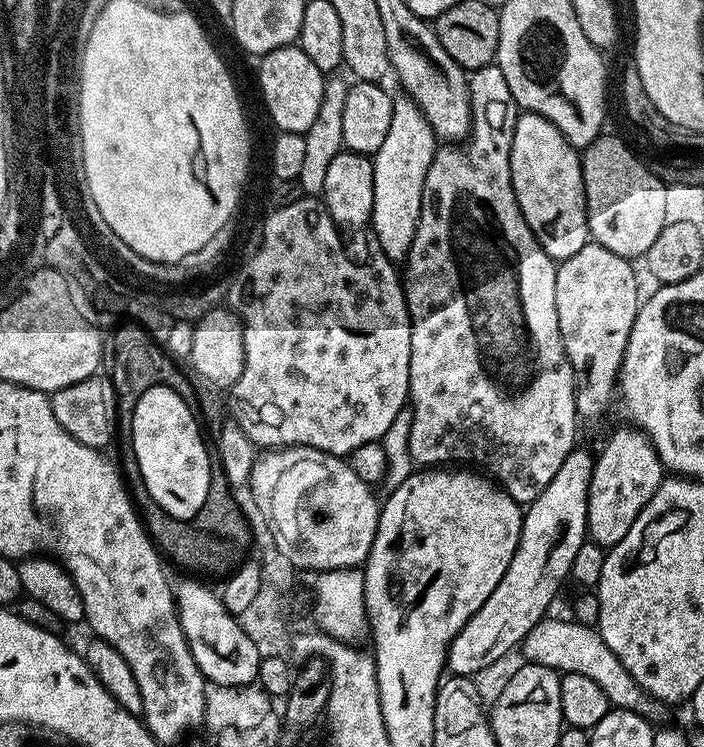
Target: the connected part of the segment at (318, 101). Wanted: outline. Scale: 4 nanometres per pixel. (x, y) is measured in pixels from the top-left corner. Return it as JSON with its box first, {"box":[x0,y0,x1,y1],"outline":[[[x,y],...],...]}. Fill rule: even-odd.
{"box":[259,46,326,132],"outline":[[[289,46],[286,48],[279,48],[273,52],[267,52],[265,56],[259,61],[260,64],[260,92],[264,95],[264,104],[268,107],[268,116],[277,125],[275,126],[281,132],[308,132],[310,126],[314,126],[314,118],[318,118],[318,106],[322,106],[322,94],[324,93],[324,81],[326,79],[325,73],[318,70],[318,66],[314,66],[314,62],[310,62],[310,58],[306,58],[306,54],[298,46]]]}

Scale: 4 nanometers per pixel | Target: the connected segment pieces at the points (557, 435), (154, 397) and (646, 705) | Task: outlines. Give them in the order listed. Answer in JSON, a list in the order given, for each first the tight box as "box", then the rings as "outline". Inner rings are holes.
[{"box":[402,62,577,506],"outline":[[[494,62],[475,69],[467,79],[469,94],[472,95],[472,130],[463,146],[437,147],[430,162],[430,170],[426,170],[422,210],[414,242],[408,251],[407,260],[402,264],[404,296],[408,300],[408,313],[412,319],[408,394],[413,410],[413,426],[410,427],[409,454],[420,466],[475,466],[495,480],[517,504],[527,506],[538,498],[538,494],[542,494],[542,490],[546,490],[550,478],[558,474],[558,466],[562,466],[562,462],[566,462],[568,455],[577,447],[576,383],[574,370],[564,353],[562,334],[558,330],[558,306],[555,305],[554,297],[557,261],[550,259],[542,250],[538,238],[534,238],[512,189],[510,150],[514,142],[518,109],[510,94],[510,86],[506,86],[506,78],[502,78],[502,70]],[[527,304],[530,308],[530,326],[526,322],[524,312]]]},{"box":[130,384,213,519],"outline":[[[159,384],[144,389],[138,398],[138,406],[134,406],[134,422],[130,427],[134,430],[134,455],[138,458],[138,470],[142,470],[142,478],[146,478],[150,498],[154,498],[154,502],[158,502],[158,506],[162,506],[162,510],[174,519],[190,518],[191,514],[199,512],[208,497],[213,465],[197,413],[173,388]]]},{"box":[522,618,669,722],"outline":[[[545,618],[539,620],[530,630],[530,634],[525,638],[522,645],[522,655],[525,661],[530,664],[541,664],[547,668],[552,668],[556,673],[563,674],[583,674],[585,678],[591,678],[602,686],[606,694],[609,705],[612,708],[625,708],[627,712],[633,712],[649,722],[660,722],[667,714],[669,705],[662,700],[655,700],[648,695],[634,678],[622,662],[618,662],[618,654],[606,646],[606,642],[601,638],[599,631],[591,624],[577,624],[575,619],[552,620]]]}]

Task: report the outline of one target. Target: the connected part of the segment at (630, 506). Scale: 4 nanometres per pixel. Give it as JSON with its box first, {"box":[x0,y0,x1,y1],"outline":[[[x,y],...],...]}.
{"box":[588,426,666,550],"outline":[[[635,426],[620,428],[604,444],[595,457],[588,487],[588,536],[591,543],[607,550],[613,548],[634,526],[634,518],[642,514],[646,502],[654,498],[666,469],[648,435]]]}

